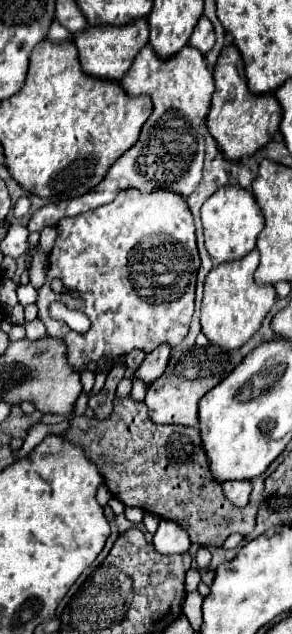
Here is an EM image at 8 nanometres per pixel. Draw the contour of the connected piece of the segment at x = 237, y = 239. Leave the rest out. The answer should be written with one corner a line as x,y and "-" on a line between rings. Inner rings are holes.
222,187
212,195
202,207
202,225
204,225
204,245
214,263
226,263
242,259
256,247
256,237
264,227
264,215
254,203
254,195
240,187

